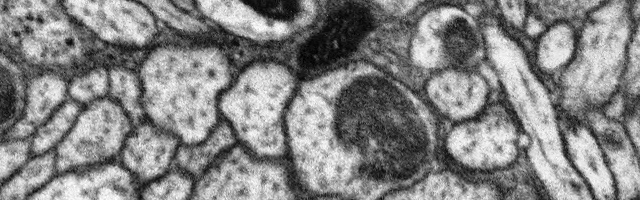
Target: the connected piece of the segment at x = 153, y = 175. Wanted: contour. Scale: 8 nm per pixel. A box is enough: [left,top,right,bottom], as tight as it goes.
[118,119,180,181]

